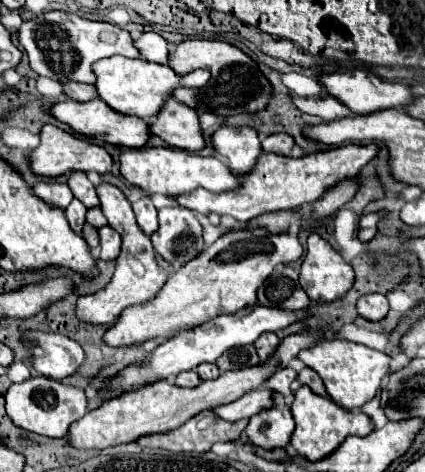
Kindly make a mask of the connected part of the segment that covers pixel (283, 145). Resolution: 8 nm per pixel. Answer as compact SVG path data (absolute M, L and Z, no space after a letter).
M280 132L280 134L268 136L268 138L262 142L262 146L264 146L264 152L274 152L274 154L288 156L288 154L292 152L292 148L294 148L294 138L292 138L290 134Z

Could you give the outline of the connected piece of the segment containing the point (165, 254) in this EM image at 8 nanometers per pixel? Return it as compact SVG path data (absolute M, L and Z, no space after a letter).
M184 206L160 208L158 210L158 230L152 234L154 250L166 262L182 262L196 258L204 240L200 240L200 222L196 214Z

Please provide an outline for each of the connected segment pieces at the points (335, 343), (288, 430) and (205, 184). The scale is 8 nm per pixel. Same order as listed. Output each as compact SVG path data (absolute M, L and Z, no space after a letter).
M336 338L322 342L320 346L314 346L312 350L300 352L298 358L306 366L310 366L312 370L316 370L320 374L330 398L336 404L350 408L350 410L364 406L366 402L370 402L376 396L376 392L382 386L382 380L390 372L390 362L392 362L392 358L384 352L378 352L378 350L368 348L364 344L356 344L356 342L348 342L348 340L336 340Z
M272 392L272 406L250 418L246 426L248 442L254 446L264 446L266 450L284 448L290 442L294 430L294 420L284 396Z
M142 148L142 150L126 150L120 156L120 172L122 176L142 190L150 194L164 194L164 196L182 196L194 192L196 188L206 188L214 192L222 190L238 190L240 176L232 174L232 170L222 164L218 158L198 156L186 150L176 148Z

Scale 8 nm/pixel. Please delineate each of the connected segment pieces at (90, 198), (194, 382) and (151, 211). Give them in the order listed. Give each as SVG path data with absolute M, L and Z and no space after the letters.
M72 172L68 176L68 186L72 190L72 194L76 198L80 198L80 202L86 206L86 208L92 208L92 206L98 206L98 196L96 196L96 190L94 190L94 184L88 180L88 174L86 172Z
M188 370L188 372L180 372L174 380L176 386L182 386L182 388L192 388L192 386L198 386L200 384L200 378L194 370Z
M140 198L140 200L136 200L132 204L132 210L136 214L136 222L138 222L140 230L146 236L150 236L156 230L156 226L158 226L158 222L156 222L156 208L154 208L152 200L150 198Z

